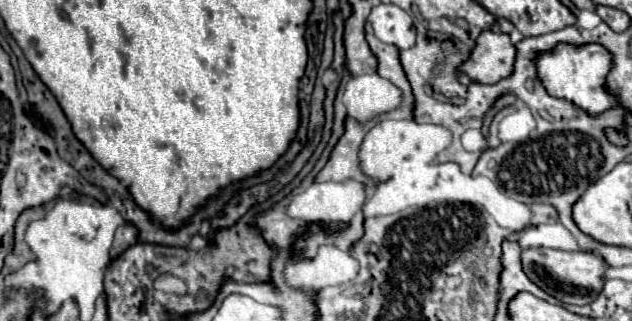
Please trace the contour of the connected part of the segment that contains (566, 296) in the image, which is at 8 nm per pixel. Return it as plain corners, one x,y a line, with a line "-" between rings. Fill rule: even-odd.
525,249
521,253
521,263
525,275
547,295
559,299
561,303
573,305
587,305
591,303
601,287
603,287
603,273
607,263
589,251
557,251
557,249

